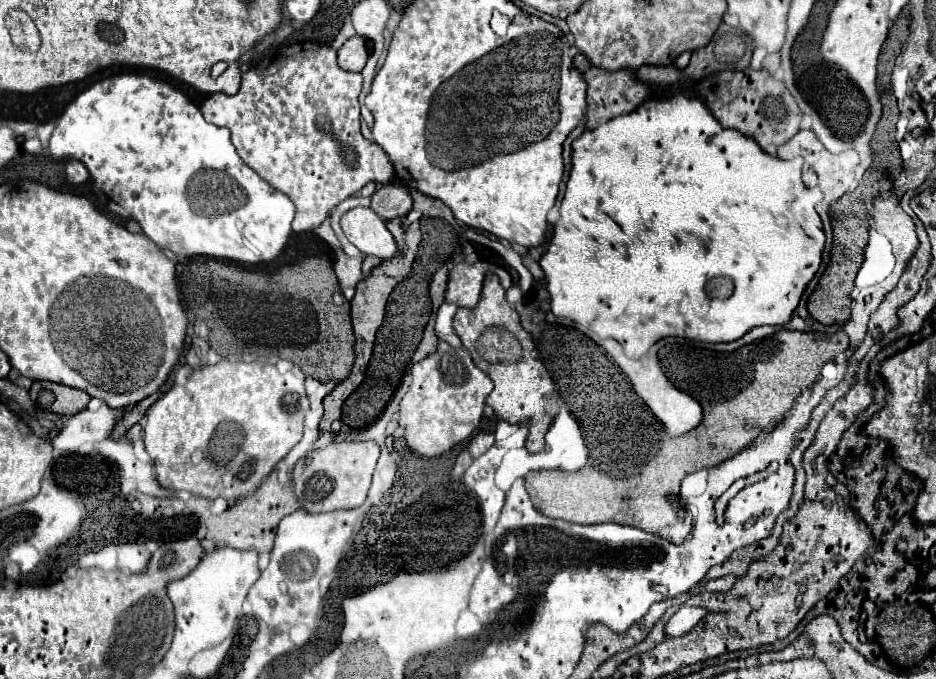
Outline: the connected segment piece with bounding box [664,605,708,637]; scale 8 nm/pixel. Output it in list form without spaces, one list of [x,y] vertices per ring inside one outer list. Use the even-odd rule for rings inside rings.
[[[682,605],[682,607],[670,617],[670,621],[666,623],[664,631],[666,631],[666,635],[674,635],[674,637],[678,637],[678,635],[682,635],[682,633],[688,633],[706,613],[708,613],[706,609]]]

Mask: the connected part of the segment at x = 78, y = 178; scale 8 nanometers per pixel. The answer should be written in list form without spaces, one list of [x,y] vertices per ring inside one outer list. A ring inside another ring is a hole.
[[[68,159],[68,161],[66,161],[66,179],[68,179],[70,183],[74,183],[74,185],[84,183],[84,181],[88,179],[86,165],[84,165],[82,161],[78,161],[78,159]]]

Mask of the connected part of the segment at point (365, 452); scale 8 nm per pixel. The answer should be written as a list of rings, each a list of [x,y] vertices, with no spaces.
[[[332,441],[324,449],[310,451],[306,457],[298,459],[292,471],[294,493],[308,513],[360,507],[368,495],[378,457],[380,447],[374,441]]]

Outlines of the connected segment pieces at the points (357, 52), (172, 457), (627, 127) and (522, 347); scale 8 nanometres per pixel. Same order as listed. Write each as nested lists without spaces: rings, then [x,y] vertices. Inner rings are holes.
[[[352,37],[338,49],[338,65],[346,71],[362,71],[366,65],[368,51],[364,45],[364,37]]]
[[[220,361],[196,369],[184,385],[174,385],[146,411],[144,445],[154,461],[156,479],[162,487],[232,501],[254,493],[276,463],[302,439],[306,409],[308,397],[302,373],[280,373],[276,365],[260,361]]]
[[[674,95],[674,99],[664,101],[646,101],[642,107],[634,109],[630,115],[620,115],[610,123],[596,127],[594,131],[582,133],[572,143],[572,171],[566,185],[564,201],[560,207],[560,219],[554,225],[554,235],[548,251],[540,259],[540,265],[546,275],[546,289],[550,293],[550,309],[556,317],[572,319],[580,325],[586,325],[600,337],[616,339],[628,357],[642,357],[650,345],[660,337],[688,337],[692,341],[706,343],[728,343],[740,339],[746,331],[758,325],[784,325],[790,321],[794,307],[798,305],[804,287],[816,275],[824,249],[824,231],[822,221],[816,213],[816,203],[822,201],[822,191],[818,187],[808,189],[800,179],[802,159],[782,161],[766,155],[750,137],[734,131],[722,129],[720,123],[702,107],[700,99],[690,99],[690,95]],[[712,277],[730,277],[734,283],[734,293],[728,299],[706,299],[702,287]]]
[[[488,273],[480,293],[480,301],[474,309],[458,309],[452,321],[456,335],[470,351],[472,361],[492,379],[494,389],[486,397],[486,403],[494,413],[514,425],[528,425],[530,439],[528,451],[538,453],[544,449],[544,433],[558,413],[558,403],[552,397],[554,383],[538,359],[532,335],[520,325],[516,309],[506,301],[506,291],[500,285],[496,273]]]

